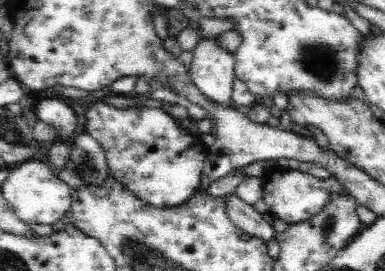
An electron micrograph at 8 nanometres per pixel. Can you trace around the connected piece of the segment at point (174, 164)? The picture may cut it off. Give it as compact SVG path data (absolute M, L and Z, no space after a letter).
M102 101L93 102L84 114L85 130L103 149L111 177L155 208L185 204L200 189L207 146L198 136L181 129L171 115L160 108L119 109Z

